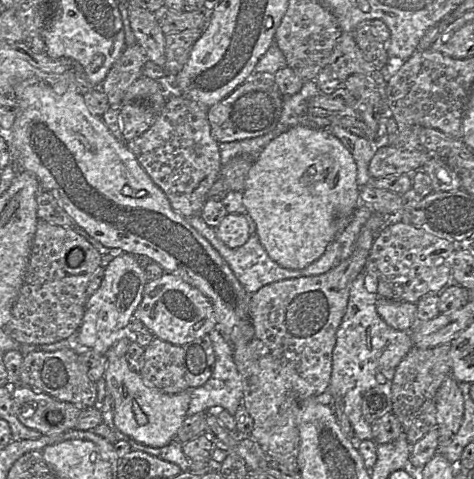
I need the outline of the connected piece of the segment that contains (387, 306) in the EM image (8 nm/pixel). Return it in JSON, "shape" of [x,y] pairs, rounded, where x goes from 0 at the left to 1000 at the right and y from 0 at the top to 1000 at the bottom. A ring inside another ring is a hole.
{"shape":[[[800,620],[793,643],[802,662],[827,685],[865,693],[880,674],[880,637]]]}

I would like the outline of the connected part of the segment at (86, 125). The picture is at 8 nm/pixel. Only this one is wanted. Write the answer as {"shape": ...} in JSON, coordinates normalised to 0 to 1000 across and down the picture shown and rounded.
{"shape":[[[63,163],[42,171],[32,180],[30,205],[40,217],[40,234],[25,267],[17,271],[21,273],[19,313],[25,330],[36,332],[46,353],[51,357],[70,359],[80,370],[84,382],[93,388],[93,395],[105,401],[127,422],[139,445],[173,478],[177,478],[192,495],[209,503],[215,511],[226,518],[255,520],[264,528],[283,534],[310,534],[323,547],[335,551],[348,570],[373,574],[390,589],[418,603],[445,630],[456,664],[456,687],[464,691],[464,695],[483,716],[489,737],[492,727],[517,727],[538,699],[525,651],[525,633],[532,614],[523,614],[517,608],[462,526],[443,509],[437,499],[432,499],[411,476],[399,468],[397,455],[382,451],[363,436],[350,405],[323,380],[310,359],[300,351],[283,319],[270,311],[266,303],[268,296],[262,292],[249,292],[232,276],[215,246],[192,234],[179,215],[175,196],[162,192],[160,186],[141,186],[137,194],[120,196],[97,173],[74,163]]]}

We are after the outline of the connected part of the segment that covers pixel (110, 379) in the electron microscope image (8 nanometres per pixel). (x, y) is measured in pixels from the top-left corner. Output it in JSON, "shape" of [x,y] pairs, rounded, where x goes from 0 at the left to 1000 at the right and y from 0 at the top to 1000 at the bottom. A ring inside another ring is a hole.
{"shape":[[[272,678],[272,689],[226,735],[228,758],[219,779],[224,820],[228,818],[238,833],[238,873],[245,891],[297,927],[338,935],[369,916],[378,891],[397,868],[401,814],[350,823],[308,804],[297,781],[276,772],[268,756],[270,724],[281,708]]]}

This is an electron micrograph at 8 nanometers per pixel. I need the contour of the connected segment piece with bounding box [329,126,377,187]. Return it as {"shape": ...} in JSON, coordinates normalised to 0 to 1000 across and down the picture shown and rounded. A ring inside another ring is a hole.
{"shape":[[[705,263],[694,271],[707,282],[743,322],[753,347],[753,384],[762,390],[776,384],[783,374],[778,342],[795,315],[793,296],[783,296],[753,284],[734,271]]]}

